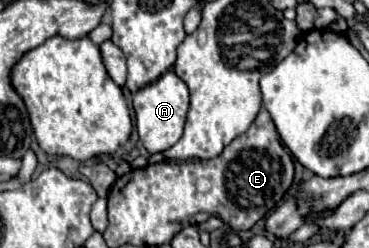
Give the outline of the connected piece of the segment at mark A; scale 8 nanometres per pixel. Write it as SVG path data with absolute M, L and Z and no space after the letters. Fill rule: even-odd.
M167 70L163 76L159 76L151 84L143 86L133 96L137 132L139 132L143 146L149 150L149 154L167 150L169 146L173 146L181 138L187 108L189 108L189 88L173 70Z

